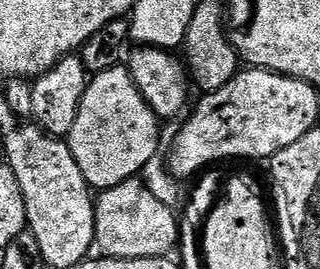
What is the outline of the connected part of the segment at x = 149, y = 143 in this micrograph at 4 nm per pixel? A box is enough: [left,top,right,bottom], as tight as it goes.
[67,66,159,190]

